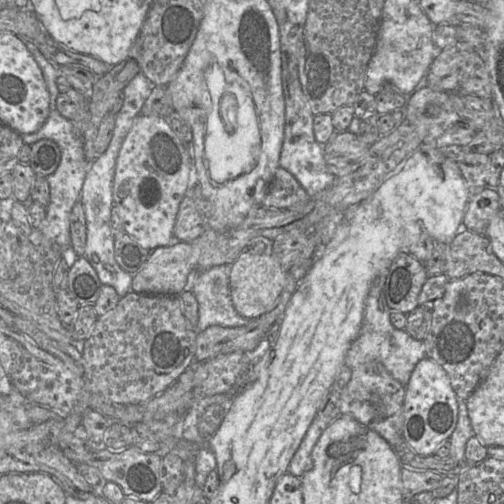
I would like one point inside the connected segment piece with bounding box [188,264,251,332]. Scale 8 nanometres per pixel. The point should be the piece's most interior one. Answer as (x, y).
(211, 287)

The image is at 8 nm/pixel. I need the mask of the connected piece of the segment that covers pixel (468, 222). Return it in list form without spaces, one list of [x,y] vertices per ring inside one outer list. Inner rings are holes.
[[[485,187],[479,193],[470,196],[463,216],[462,229],[485,235],[490,219],[500,208],[496,189]]]

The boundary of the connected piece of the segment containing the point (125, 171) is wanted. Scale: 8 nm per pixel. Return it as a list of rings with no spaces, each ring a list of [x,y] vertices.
[[[139,114],[123,139],[113,178],[113,202],[125,232],[149,251],[170,245],[179,204],[192,181],[191,158],[167,118]]]

